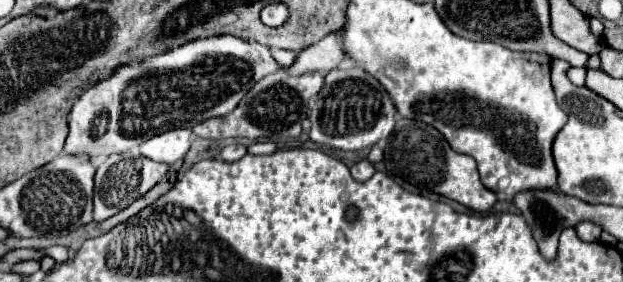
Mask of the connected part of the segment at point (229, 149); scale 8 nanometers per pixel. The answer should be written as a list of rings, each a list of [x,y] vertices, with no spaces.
[[[226,145],[226,147],[218,153],[218,159],[224,161],[224,163],[232,163],[232,161],[242,159],[244,153],[246,153],[246,147],[244,147],[244,145]]]

